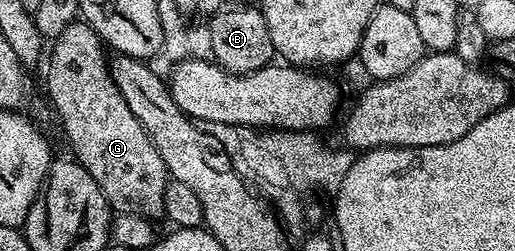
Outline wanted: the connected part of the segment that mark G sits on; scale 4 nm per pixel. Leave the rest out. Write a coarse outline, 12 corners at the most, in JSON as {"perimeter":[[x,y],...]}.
{"perimeter":[[74,22],[49,100],[114,213],[164,217],[165,163]]}

